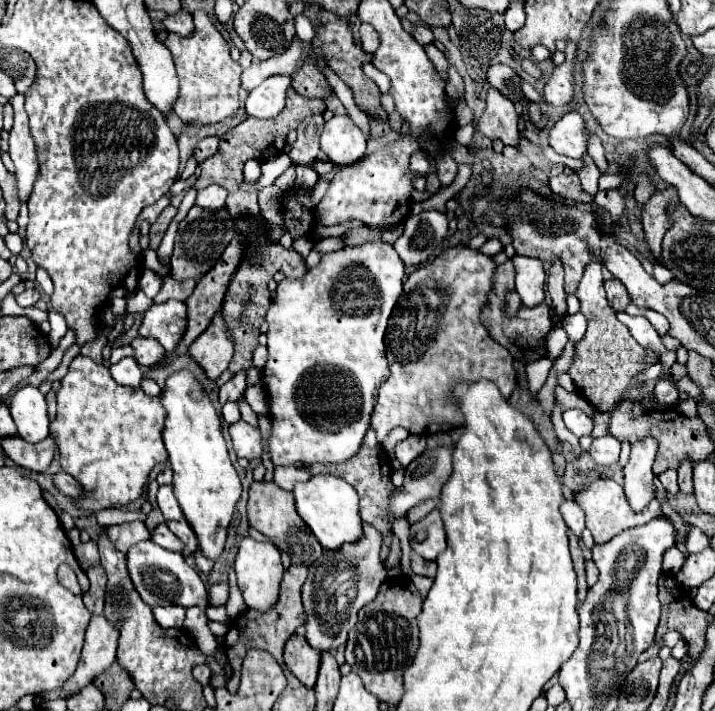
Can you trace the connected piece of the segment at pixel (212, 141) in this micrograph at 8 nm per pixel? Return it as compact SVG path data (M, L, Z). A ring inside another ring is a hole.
M209 136L209 138L203 138L203 140L197 142L195 156L197 156L199 162L203 162L209 156L213 156L217 150L219 150L219 136Z

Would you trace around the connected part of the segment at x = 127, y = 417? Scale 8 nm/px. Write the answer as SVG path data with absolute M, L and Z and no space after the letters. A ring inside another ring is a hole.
M87 356L73 358L57 390L57 418L51 422L51 436L59 446L61 468L83 488L83 494L75 498L83 516L141 498L151 470L167 460L161 438L165 418L161 396L147 396L141 388L117 384L109 368Z

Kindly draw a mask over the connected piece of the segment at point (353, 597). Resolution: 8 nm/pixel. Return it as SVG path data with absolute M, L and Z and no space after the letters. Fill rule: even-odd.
M363 524L363 540L359 544L345 544L341 550L323 550L311 564L309 578L303 584L303 612L305 612L305 638L317 650L333 650L347 642L349 630L355 626L357 612L371 602L379 586L387 578L387 570L379 558L383 536L371 526Z

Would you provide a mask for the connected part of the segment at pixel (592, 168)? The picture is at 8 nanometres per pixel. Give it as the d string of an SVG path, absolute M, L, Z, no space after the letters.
M587 152L581 156L581 162L583 162L583 166L577 170L577 176L581 178L581 186L583 186L583 190L587 194L595 196L595 192L597 192L597 180L599 180L601 172L599 172L597 164L593 162L593 158Z

